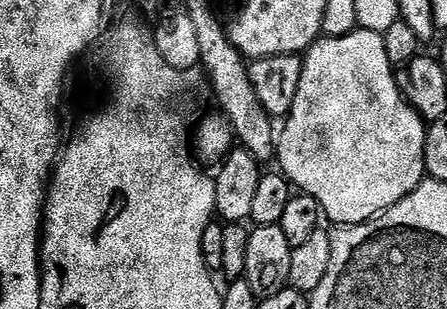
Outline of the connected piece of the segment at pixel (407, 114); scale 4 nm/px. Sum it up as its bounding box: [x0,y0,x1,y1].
[276,28,428,226]

